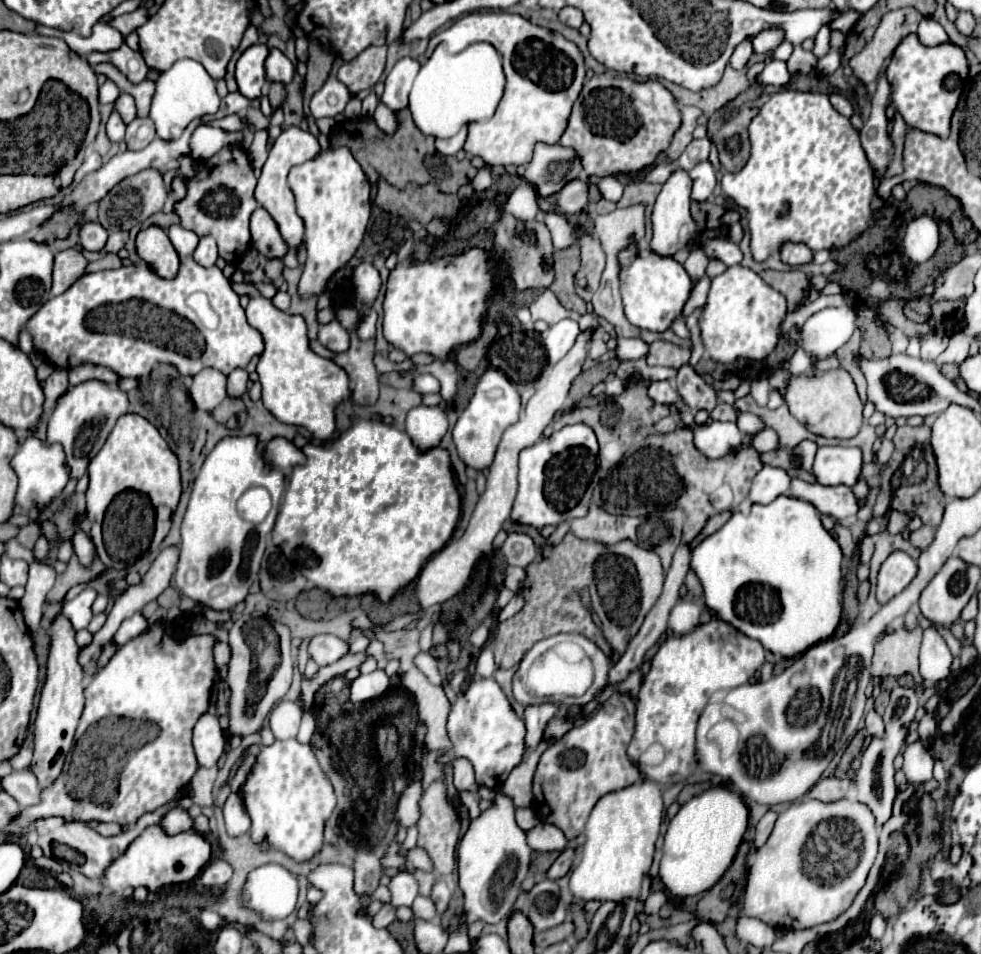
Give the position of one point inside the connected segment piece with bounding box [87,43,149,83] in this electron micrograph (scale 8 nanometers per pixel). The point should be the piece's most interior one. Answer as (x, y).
(128, 61)

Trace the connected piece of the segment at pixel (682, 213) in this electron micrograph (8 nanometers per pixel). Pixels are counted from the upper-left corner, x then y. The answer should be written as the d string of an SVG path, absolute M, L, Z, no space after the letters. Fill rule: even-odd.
M685 171L673 173L663 185L651 215L653 237L649 241L649 251L659 251L659 255L673 255L683 249L695 237L695 219L691 219L691 179Z

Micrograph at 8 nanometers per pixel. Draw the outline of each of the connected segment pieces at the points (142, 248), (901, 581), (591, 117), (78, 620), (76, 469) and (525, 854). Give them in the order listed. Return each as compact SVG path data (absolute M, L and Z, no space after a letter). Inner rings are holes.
M147 227L137 235L137 253L139 257L165 279L173 279L179 273L179 255L171 247L171 239L161 227Z
M895 551L881 565L877 581L877 601L883 605L899 595L917 575L917 561L903 551Z
M595 75L583 85L583 91L573 105L569 127L561 137L561 145L571 147L579 155L587 175L607 177L615 173L639 173L649 165L653 165L657 157L671 145L679 125L681 125L681 111L677 109L677 101L671 95L671 91L665 89L659 81L637 83L631 79Z
M89 587L89 589L83 589L75 599L71 599L63 605L63 615L71 621L75 631L85 629L89 625L89 621L93 617L91 615L91 603L95 601L95 597L97 597L97 591Z
M91 379L83 381L75 387L69 387L59 399L47 423L47 443L59 443L67 455L67 467L71 471L71 479L79 479L89 461L99 453L105 445L115 421L129 411L129 401L125 391L115 385L107 385L103 381Z
M497 791L491 807L471 819L467 833L457 849L459 887L465 893L465 919L467 923L499 923L509 917L517 897L521 895L521 883L529 877L529 865L533 861L533 849L527 843L525 831L515 821L515 803L503 791Z

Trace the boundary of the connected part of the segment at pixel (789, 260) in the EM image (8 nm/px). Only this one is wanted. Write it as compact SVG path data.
M785 243L779 251L779 257L787 265L807 265L813 261L813 251L801 243Z

